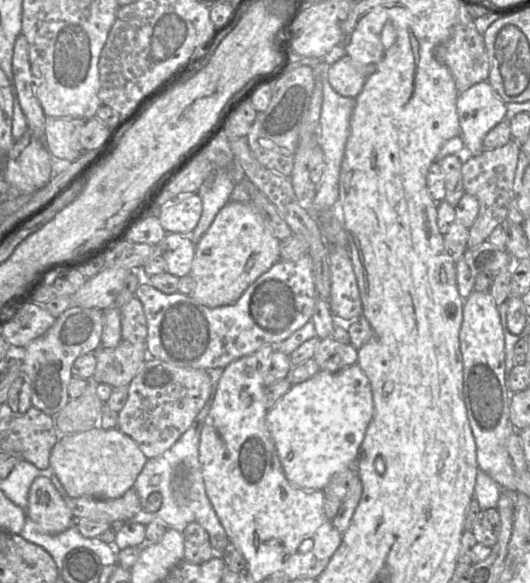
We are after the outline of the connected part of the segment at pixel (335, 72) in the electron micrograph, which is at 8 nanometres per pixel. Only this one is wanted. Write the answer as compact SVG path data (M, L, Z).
M344 55L329 66L328 81L332 88L341 96L354 98L360 94L365 83L365 67Z

